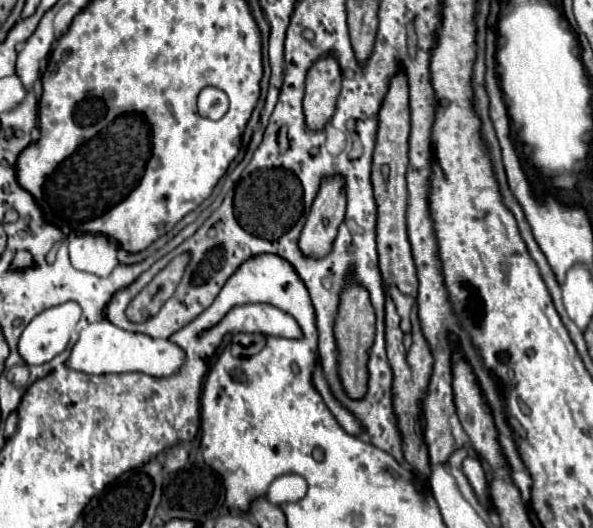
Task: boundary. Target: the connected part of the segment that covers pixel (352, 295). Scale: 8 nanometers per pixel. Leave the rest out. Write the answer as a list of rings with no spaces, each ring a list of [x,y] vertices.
[[[349,281],[341,295],[341,305],[339,305],[337,323],[335,323],[335,337],[339,345],[339,375],[347,393],[355,399],[363,397],[367,391],[365,365],[367,365],[367,351],[373,343],[373,335],[375,335],[375,313],[369,303],[369,293],[357,281]]]

